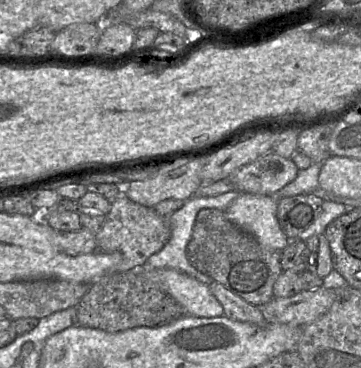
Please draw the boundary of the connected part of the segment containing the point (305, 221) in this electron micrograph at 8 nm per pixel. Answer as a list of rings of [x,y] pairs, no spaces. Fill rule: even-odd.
[[[306,193],[284,197],[277,202],[277,218],[289,240],[299,240],[300,235],[316,221],[322,211],[323,201],[314,193]]]

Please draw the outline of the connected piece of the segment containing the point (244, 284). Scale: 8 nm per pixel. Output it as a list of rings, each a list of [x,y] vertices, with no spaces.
[[[223,210],[199,212],[186,257],[199,272],[222,284],[246,302],[263,307],[273,298],[273,286],[282,273],[281,251],[262,246],[253,236],[236,226]]]

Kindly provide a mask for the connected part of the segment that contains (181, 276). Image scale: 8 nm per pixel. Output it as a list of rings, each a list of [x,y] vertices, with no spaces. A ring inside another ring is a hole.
[[[175,269],[144,270],[143,273],[170,294],[187,315],[203,318],[224,315],[221,303],[208,285],[196,278]]]

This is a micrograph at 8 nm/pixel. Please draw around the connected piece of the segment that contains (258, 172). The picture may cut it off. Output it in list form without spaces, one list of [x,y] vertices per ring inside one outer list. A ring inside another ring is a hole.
[[[270,152],[238,168],[228,179],[240,193],[274,196],[296,178],[298,171],[291,158]]]

